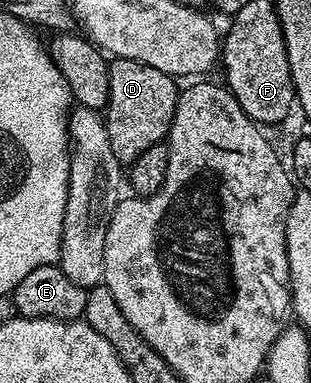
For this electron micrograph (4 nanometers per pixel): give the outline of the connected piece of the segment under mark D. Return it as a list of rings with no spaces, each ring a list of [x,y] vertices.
[[[113,59],[108,66],[110,74],[110,98],[106,109],[106,123],[110,134],[110,150],[114,150],[114,158],[120,160],[121,165],[131,166],[138,154],[150,150],[150,146],[161,143],[172,128],[172,120],[176,117],[176,103],[180,101],[181,89],[176,88],[177,81],[153,66],[142,62]]]

